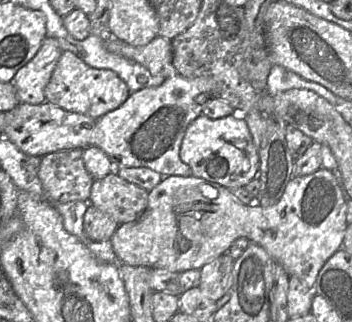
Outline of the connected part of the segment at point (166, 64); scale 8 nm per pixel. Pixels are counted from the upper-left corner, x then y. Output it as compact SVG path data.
M115 36L104 40L104 48L115 55L137 62L147 68L152 74L165 79L178 75L173 65L171 41L157 36L144 46L134 46Z

